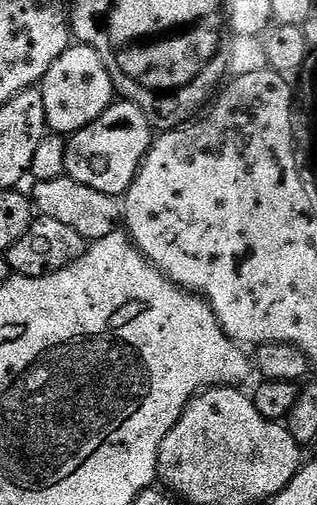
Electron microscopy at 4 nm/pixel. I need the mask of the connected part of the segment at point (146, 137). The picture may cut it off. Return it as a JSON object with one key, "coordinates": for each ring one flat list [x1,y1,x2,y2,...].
{"coordinates":[[113,101,94,122,77,131,64,145,64,175,109,197,123,196,154,138,153,128,133,103]]}

